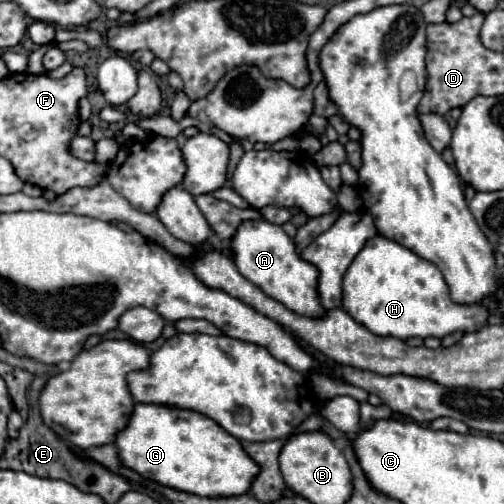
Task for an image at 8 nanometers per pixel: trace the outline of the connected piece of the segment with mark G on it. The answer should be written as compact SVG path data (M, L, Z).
M135 404L133 416L125 430L119 432L115 446L119 448L119 460L135 470L139 476L157 482L161 486L171 486L175 490L183 490L189 494L205 496L205 498L231 498L245 494L253 480L259 474L259 464L243 450L241 440L223 430L215 420L181 408L169 406L151 406L151 404Z

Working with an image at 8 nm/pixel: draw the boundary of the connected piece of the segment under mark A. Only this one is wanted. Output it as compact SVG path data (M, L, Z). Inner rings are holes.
M245 220L231 238L229 250L239 274L259 286L269 298L275 298L289 310L303 316L321 316L325 312L317 294L317 268L299 258L293 240L281 226L265 220Z

